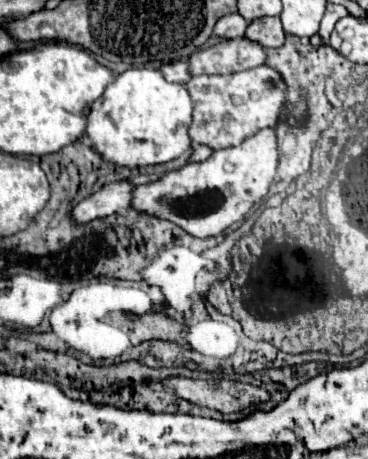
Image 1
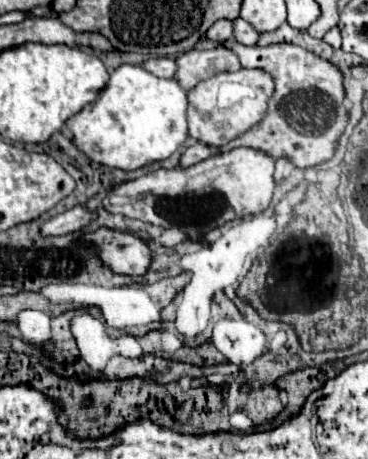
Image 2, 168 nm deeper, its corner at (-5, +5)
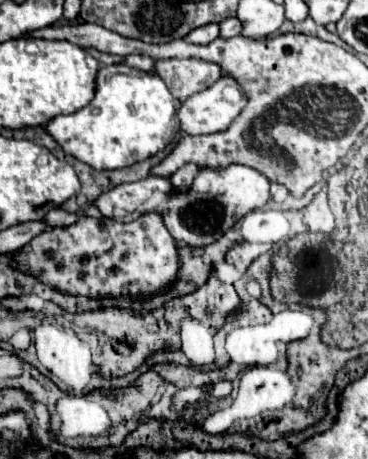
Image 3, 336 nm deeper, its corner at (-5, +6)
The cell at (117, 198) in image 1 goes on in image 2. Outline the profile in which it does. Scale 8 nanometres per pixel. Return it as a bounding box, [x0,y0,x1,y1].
[41,205,97,235]

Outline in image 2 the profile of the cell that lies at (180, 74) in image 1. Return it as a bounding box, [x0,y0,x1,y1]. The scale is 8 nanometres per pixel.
[143,57,177,77]

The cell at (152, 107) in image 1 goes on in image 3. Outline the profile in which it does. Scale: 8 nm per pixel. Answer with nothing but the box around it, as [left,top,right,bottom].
[45,64,181,170]

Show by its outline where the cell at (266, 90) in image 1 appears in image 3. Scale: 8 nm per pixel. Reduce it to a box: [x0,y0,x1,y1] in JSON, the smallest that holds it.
[177,76,245,134]

